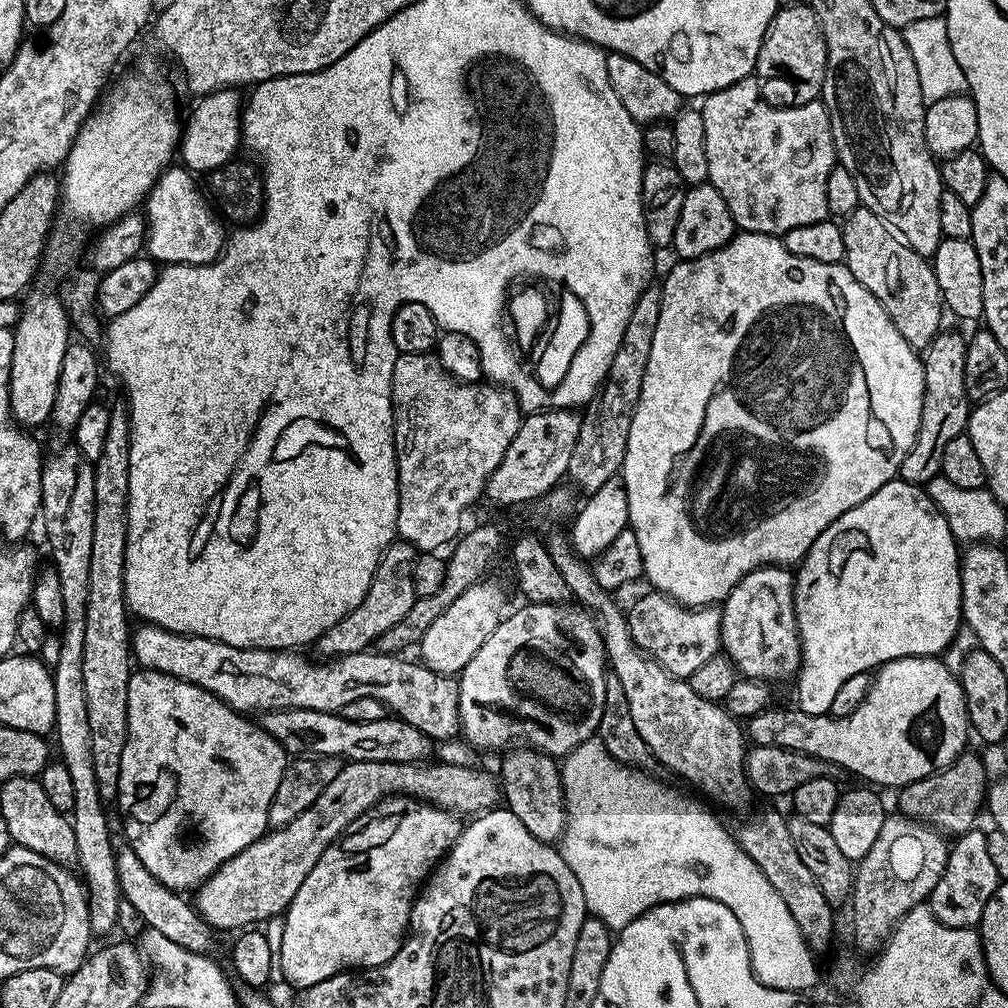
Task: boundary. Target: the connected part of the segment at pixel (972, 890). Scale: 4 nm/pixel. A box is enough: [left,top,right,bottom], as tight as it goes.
[930,830,1002,928]

